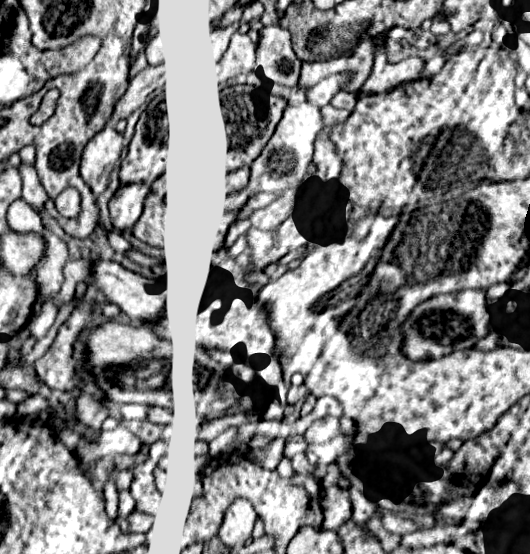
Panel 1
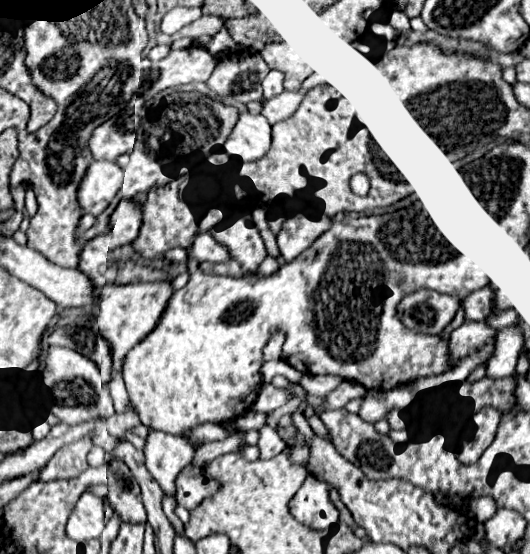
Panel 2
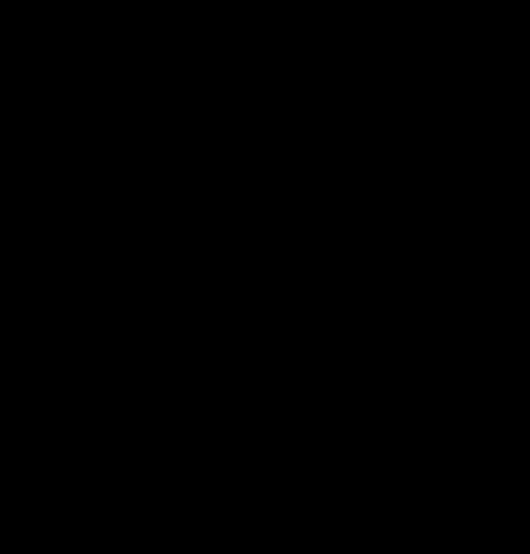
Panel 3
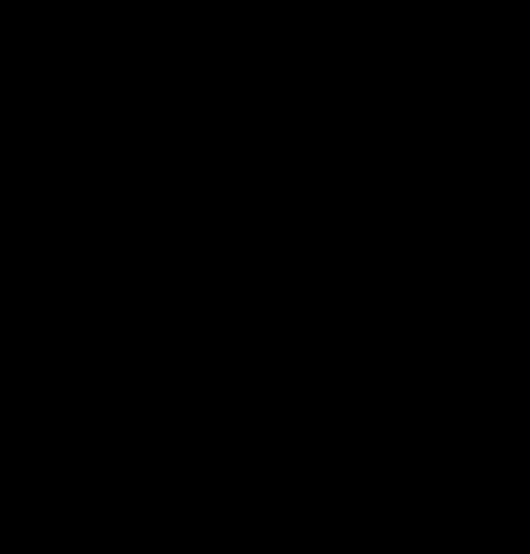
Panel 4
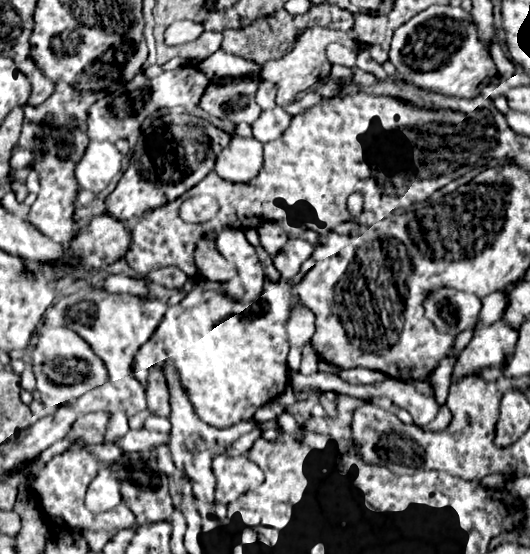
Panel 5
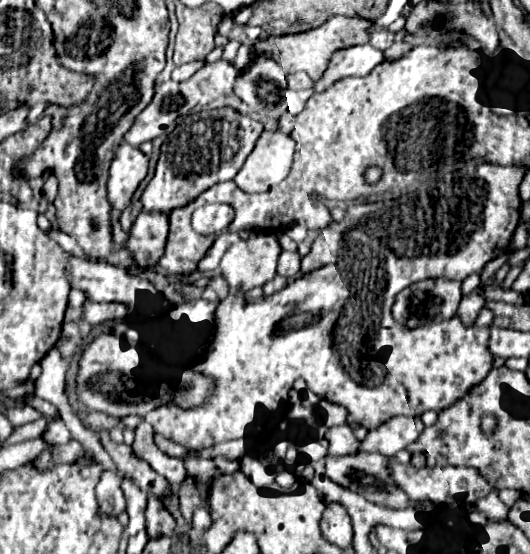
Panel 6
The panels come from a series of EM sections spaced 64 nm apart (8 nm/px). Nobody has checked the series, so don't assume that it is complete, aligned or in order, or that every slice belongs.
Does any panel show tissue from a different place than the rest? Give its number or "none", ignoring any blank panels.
none

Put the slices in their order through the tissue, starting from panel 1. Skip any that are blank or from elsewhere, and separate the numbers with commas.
1, 6, 2, 5

